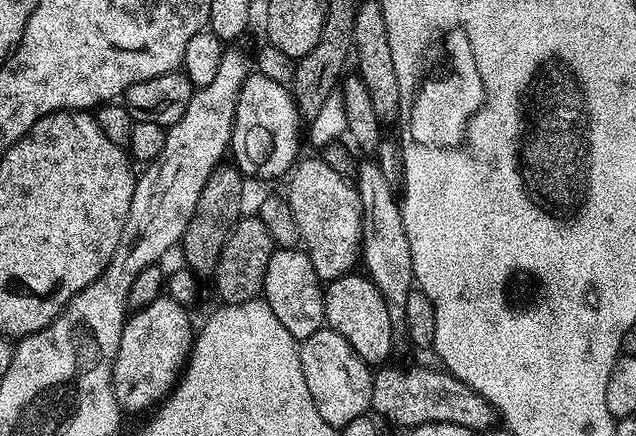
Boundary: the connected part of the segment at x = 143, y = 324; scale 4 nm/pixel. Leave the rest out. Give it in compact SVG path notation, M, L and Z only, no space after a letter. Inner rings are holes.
M162 294L145 307L136 309L126 319L123 334L119 338L117 357L113 363L113 393L117 399L117 405L126 413L141 412L152 404L160 405L173 390L195 340L195 326L193 328L185 312L188 312L186 305L175 302L168 294Z

